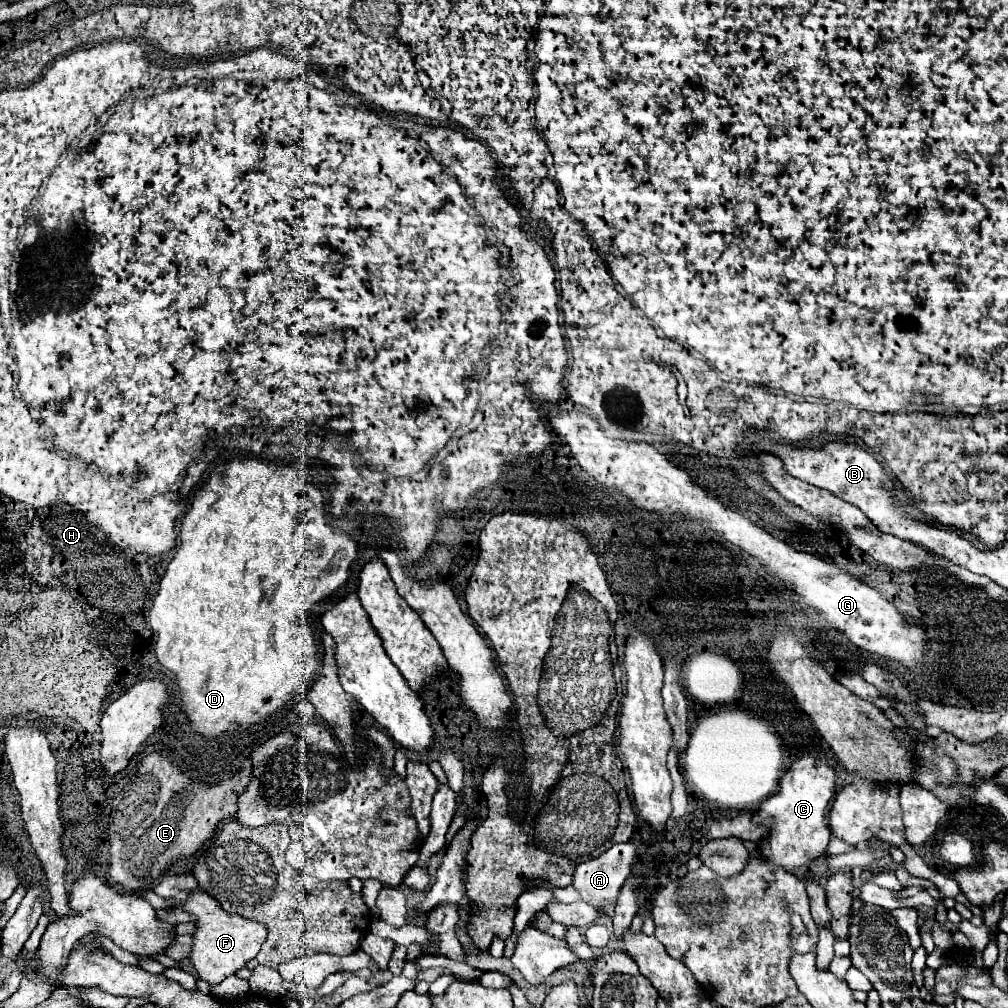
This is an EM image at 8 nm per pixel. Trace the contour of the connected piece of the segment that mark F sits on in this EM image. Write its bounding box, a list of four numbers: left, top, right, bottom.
[166,890,268,984]

